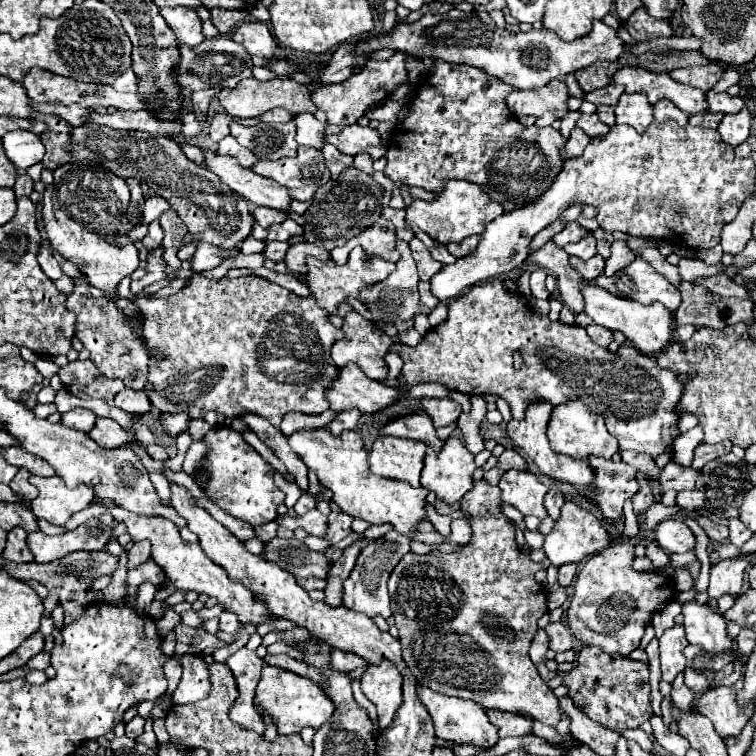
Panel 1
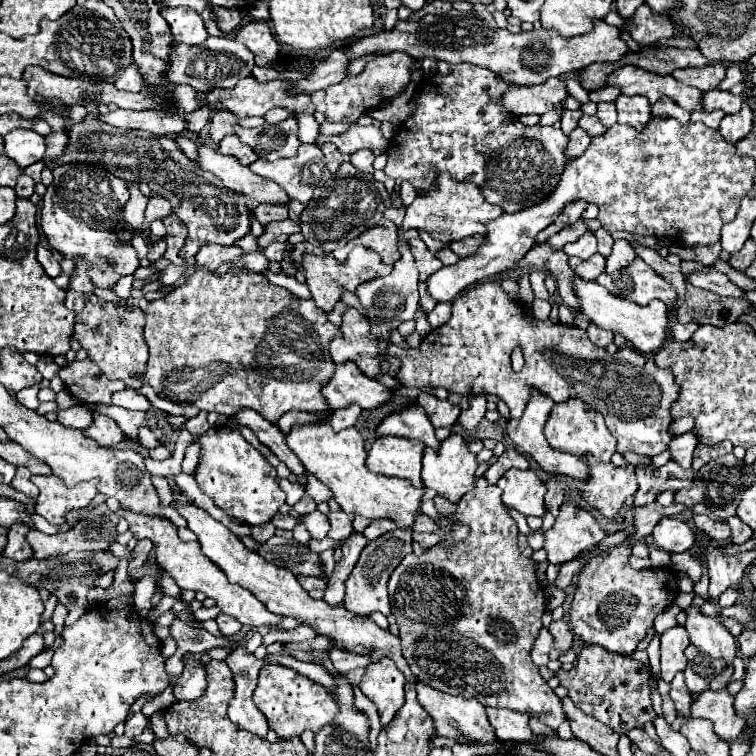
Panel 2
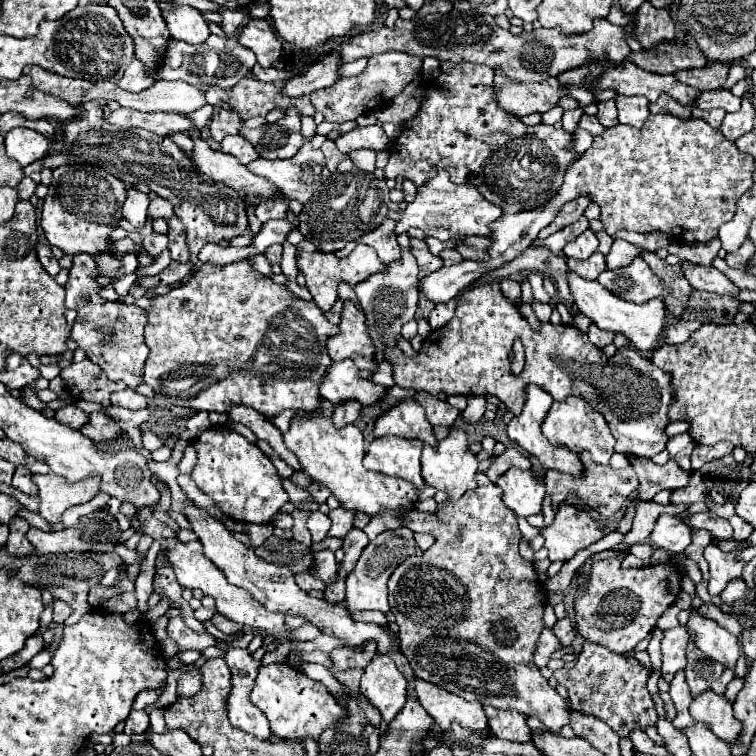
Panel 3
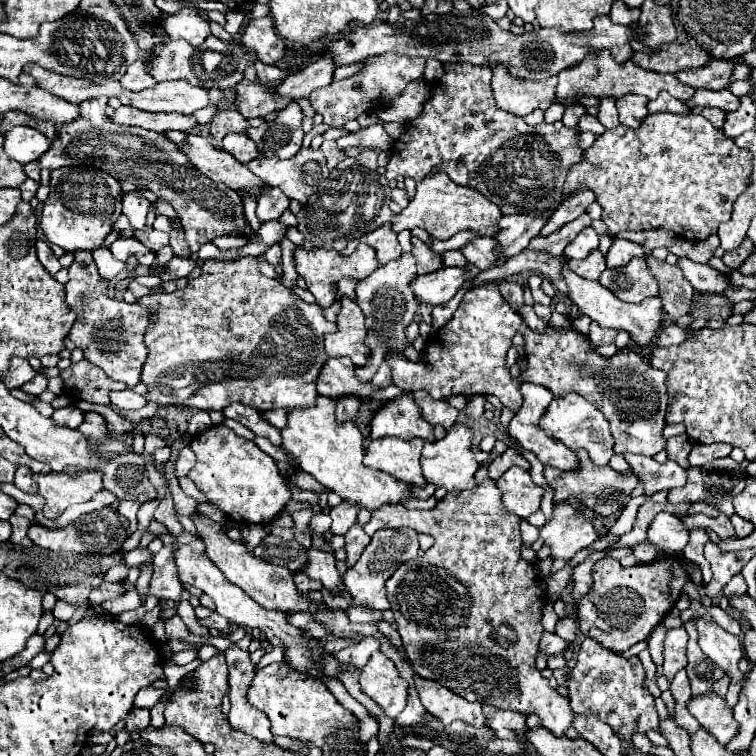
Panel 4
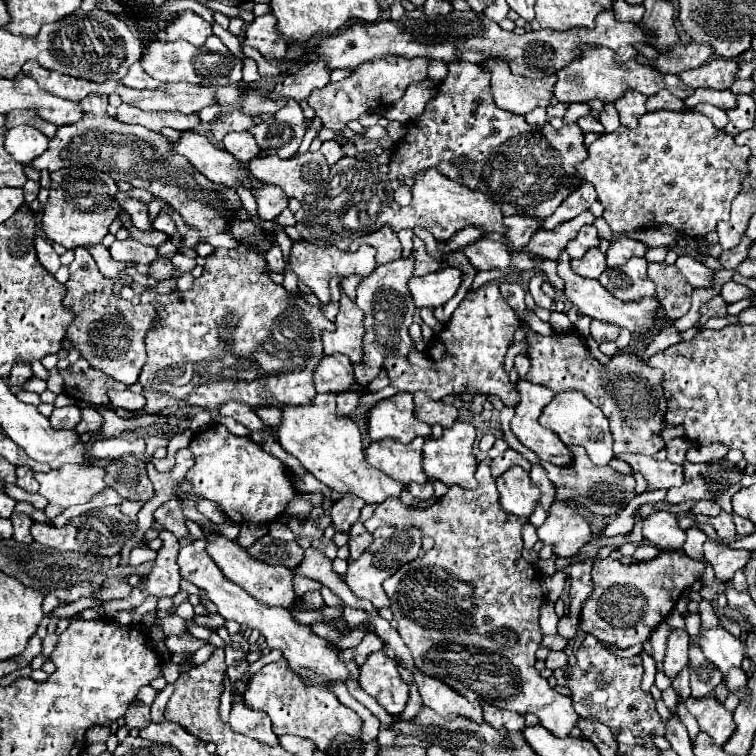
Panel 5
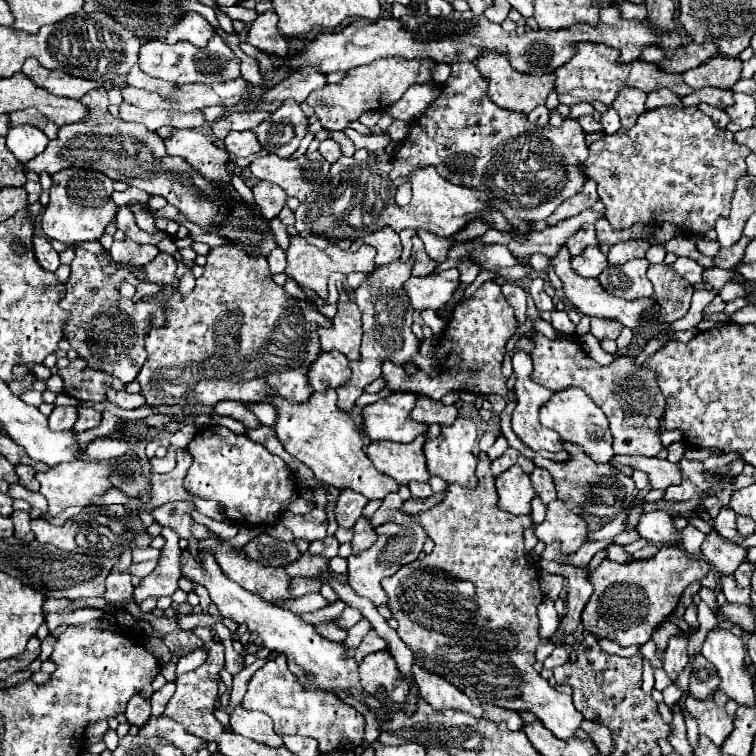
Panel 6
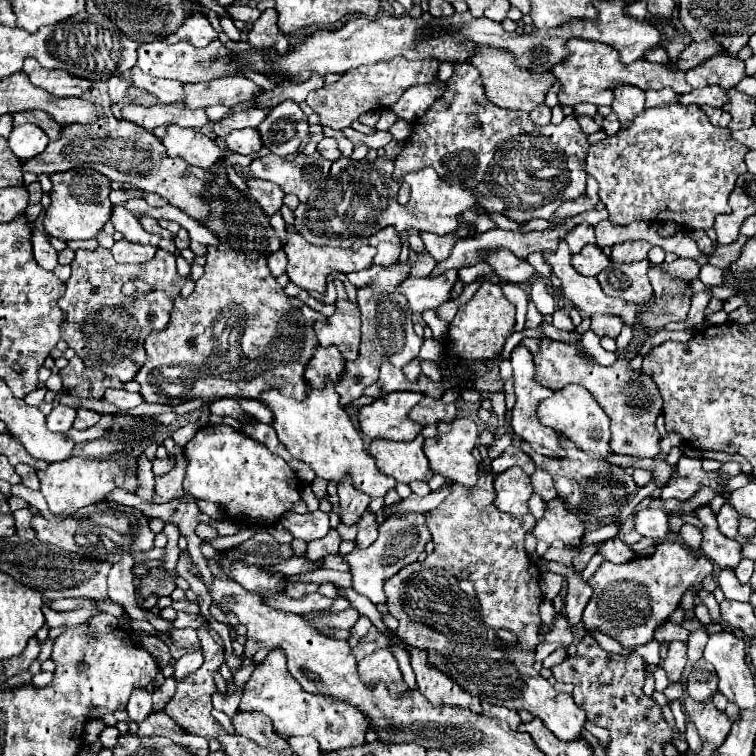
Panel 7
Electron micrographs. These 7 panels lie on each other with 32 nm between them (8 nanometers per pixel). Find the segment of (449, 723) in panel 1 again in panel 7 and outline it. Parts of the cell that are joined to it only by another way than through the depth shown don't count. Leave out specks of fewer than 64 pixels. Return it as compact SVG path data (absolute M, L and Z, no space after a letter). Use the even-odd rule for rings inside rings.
M402 642L404 648L410 652L412 658L412 668L418 680L418 690L422 696L426 696L434 706L438 704L448 704L448 706L464 706L470 708L472 712L480 714L480 700L476 696L470 696L466 690L460 690L460 686L450 680L448 674L442 674L436 666L430 666L426 650L414 650Z

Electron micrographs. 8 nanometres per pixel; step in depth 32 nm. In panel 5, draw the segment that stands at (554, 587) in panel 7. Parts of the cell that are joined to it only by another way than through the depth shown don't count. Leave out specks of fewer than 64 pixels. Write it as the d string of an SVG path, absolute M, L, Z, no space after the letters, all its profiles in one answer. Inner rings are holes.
M556 572L556 574L552 574L552 576L542 578L540 582L542 582L542 590L544 590L546 598L548 598L548 600L552 600L552 602L556 602L556 600L560 598L562 590L564 590L566 574L564 574L564 572Z

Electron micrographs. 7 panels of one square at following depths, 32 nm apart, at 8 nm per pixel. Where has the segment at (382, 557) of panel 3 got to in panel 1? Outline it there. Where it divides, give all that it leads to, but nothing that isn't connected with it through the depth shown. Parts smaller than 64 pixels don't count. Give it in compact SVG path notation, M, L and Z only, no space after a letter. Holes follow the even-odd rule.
M382 536L378 540L368 542L360 552L354 570L344 580L344 602L342 602L342 606L348 610L354 610L354 612L362 612L370 618L376 614L388 618L392 612L390 612L390 596L386 590L386 582L388 582L388 576L394 570L394 566L402 560L404 554L410 552L408 542L410 542L410 538L406 538L406 536L400 536L400 540L388 540L388 542L386 542L386 536Z

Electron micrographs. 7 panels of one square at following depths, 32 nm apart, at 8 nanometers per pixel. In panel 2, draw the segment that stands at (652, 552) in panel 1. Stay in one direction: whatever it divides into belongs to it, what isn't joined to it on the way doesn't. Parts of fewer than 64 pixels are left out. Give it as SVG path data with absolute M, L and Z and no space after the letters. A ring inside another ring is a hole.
M654 545L649 546L649 558L653 567L665 567L670 565L670 554Z

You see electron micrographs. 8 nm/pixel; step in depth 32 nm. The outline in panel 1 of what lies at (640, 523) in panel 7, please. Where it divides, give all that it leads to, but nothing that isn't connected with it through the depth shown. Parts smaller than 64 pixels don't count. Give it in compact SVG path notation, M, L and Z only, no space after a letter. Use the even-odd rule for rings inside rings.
M676 518L660 522L654 530L654 540L668 554L688 552L696 544L696 538L694 538L692 530L682 520L676 520Z

